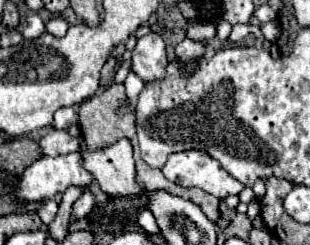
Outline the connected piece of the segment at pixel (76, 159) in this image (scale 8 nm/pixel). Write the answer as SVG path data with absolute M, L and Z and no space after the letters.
M64 154L56 158L42 156L32 162L16 184L16 200L20 202L44 202L54 198L56 192L64 192L68 186L88 186L92 174L80 164L80 154Z

